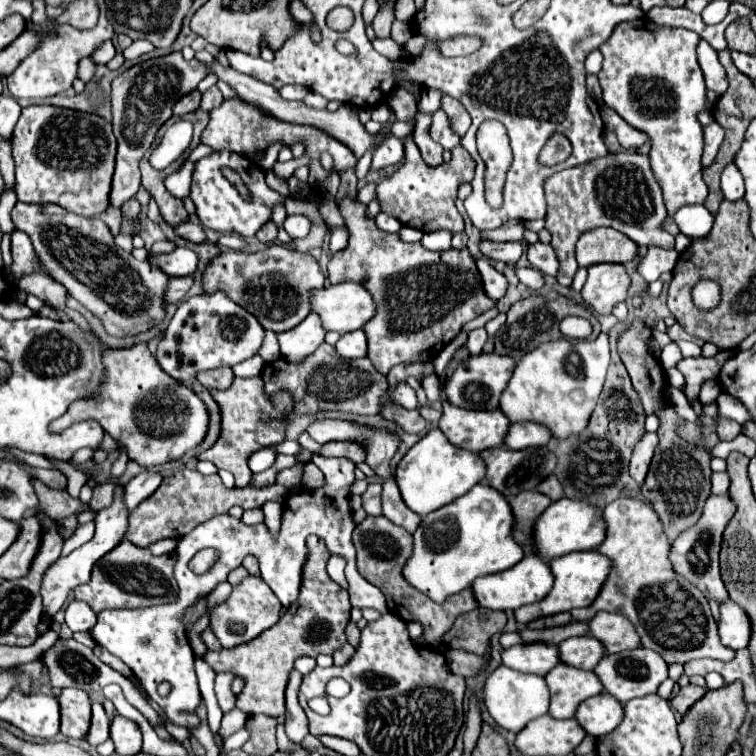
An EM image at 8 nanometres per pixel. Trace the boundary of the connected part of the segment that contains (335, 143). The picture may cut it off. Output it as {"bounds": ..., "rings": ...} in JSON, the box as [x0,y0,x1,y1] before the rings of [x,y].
{"bounds":[202,99,356,187],"rings":[[[230,99],[230,101],[224,101],[220,107],[212,109],[210,111],[210,123],[206,125],[204,133],[202,133],[202,143],[204,145],[210,145],[214,151],[222,151],[222,149],[228,149],[228,151],[234,151],[234,153],[240,153],[244,157],[254,157],[254,151],[256,149],[266,149],[270,143],[274,141],[282,141],[284,145],[290,145],[294,141],[304,141],[306,145],[306,153],[312,157],[312,163],[310,163],[310,177],[308,177],[308,185],[312,187],[318,187],[322,185],[322,181],[330,175],[328,171],[324,171],[318,163],[318,153],[322,151],[328,151],[332,157],[334,157],[334,169],[340,171],[340,169],[348,169],[348,167],[354,167],[356,165],[356,157],[352,155],[352,151],[348,151],[348,147],[344,147],[344,143],[340,143],[338,139],[332,139],[332,135],[324,135],[320,129],[316,127],[304,127],[304,125],[292,125],[292,123],[284,123],[276,117],[266,117],[264,113],[260,113],[256,107],[244,103],[244,101],[236,101],[236,99]]]}

